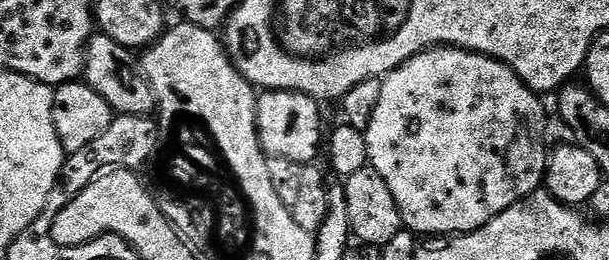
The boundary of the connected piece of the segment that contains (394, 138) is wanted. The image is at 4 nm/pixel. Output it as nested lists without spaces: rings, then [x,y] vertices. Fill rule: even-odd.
[[[434,46],[416,54],[411,60],[403,63],[398,70],[386,74],[381,82],[379,104],[375,108],[375,116],[371,116],[371,124],[365,132],[369,166],[387,180],[387,188],[391,188],[391,196],[395,196],[395,204],[401,213],[401,220],[406,230],[412,230],[418,236],[448,236],[466,234],[472,230],[483,228],[499,212],[511,208],[519,199],[534,194],[544,183],[547,165],[547,149],[545,150],[545,106],[542,99],[521,77],[505,62],[488,58],[486,54],[476,54],[470,50],[461,50],[457,46]]]

